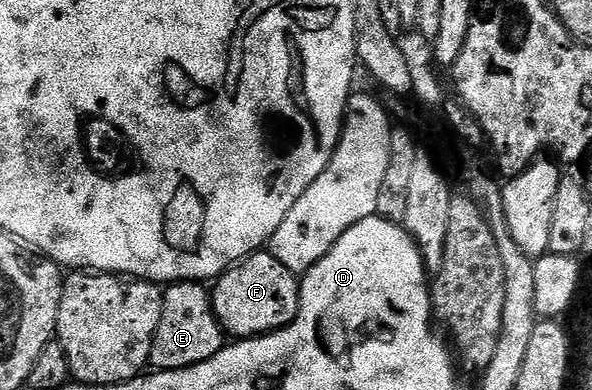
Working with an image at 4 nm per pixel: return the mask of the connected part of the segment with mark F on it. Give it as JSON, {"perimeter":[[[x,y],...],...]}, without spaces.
{"perimeter":[[[262,249],[253,255],[233,264],[228,271],[212,284],[213,312],[219,325],[225,330],[226,336],[238,339],[254,339],[257,335],[268,335],[270,331],[278,331],[295,321],[297,310],[301,307],[301,284],[298,276],[294,275],[287,265],[282,265],[268,250]]]}

